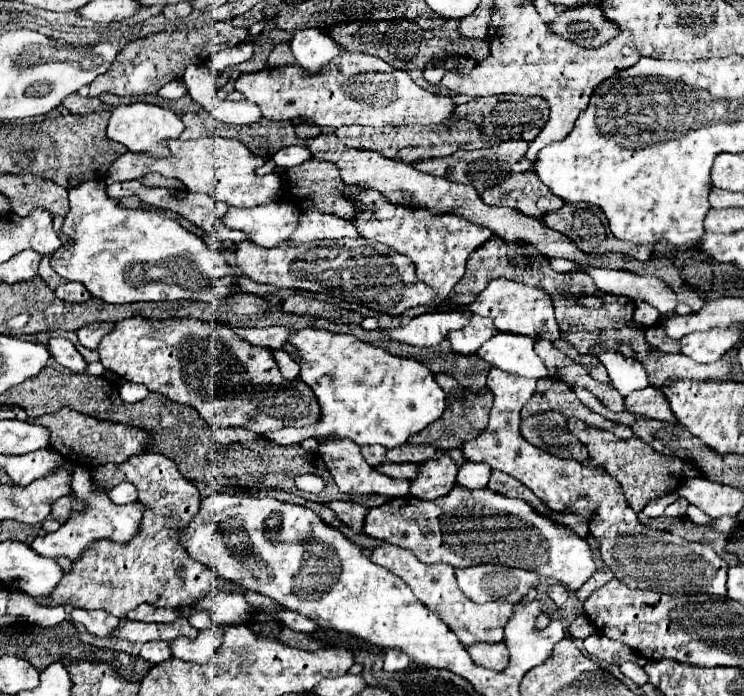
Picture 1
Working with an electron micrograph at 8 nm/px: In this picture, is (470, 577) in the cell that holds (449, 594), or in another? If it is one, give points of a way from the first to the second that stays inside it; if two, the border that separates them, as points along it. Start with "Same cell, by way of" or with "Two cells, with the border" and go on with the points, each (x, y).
Two cells, with the border (455, 569), (454, 574), (459, 589), (472, 602), (478, 604), (501, 602), (514, 605)

